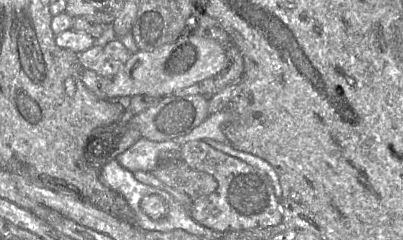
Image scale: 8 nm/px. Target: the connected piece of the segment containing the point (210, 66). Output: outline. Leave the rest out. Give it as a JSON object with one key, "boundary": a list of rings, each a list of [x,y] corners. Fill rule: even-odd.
{"boundary":[[[190,34],[146,52],[131,53],[120,70],[110,79],[107,100],[124,100],[135,95],[157,98],[172,95],[184,88],[215,78],[226,67],[226,50],[215,40],[200,34]]]}

